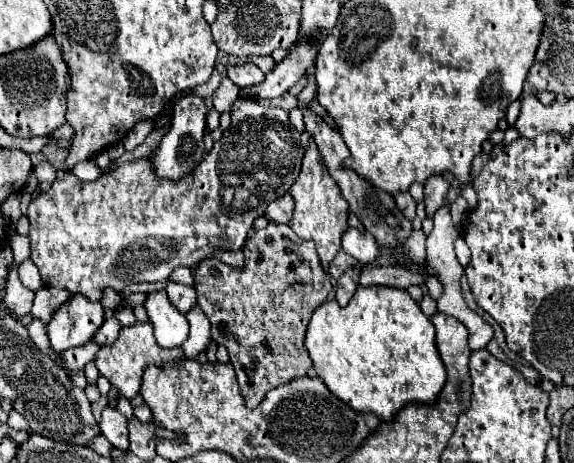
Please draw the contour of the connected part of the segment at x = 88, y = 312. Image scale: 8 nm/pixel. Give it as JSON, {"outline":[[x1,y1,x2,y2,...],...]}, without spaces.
{"outline":[[74,294,66,306,60,306,48,324,48,338,56,352,82,346,94,338,104,322,104,308,100,302,90,302]]}

